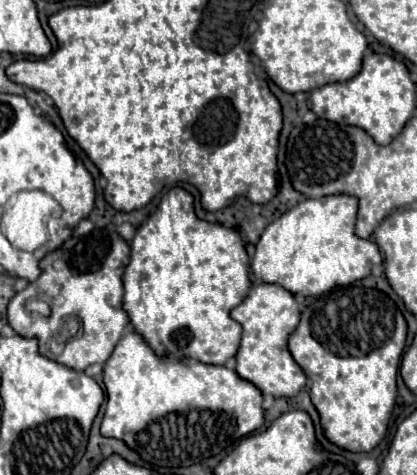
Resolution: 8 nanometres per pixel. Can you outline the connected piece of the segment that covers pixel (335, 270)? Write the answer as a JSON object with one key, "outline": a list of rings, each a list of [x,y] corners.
{"outline":[[[332,194],[332,196],[322,196],[318,200],[314,198],[302,200],[264,230],[264,234],[256,244],[256,254],[250,266],[252,272],[264,282],[280,284],[292,294],[302,294],[302,296],[320,296],[334,286],[348,286],[356,280],[366,278],[372,272],[372,266],[382,264],[382,254],[372,240],[364,240],[354,234],[356,210],[358,210],[358,200],[348,194]]]}

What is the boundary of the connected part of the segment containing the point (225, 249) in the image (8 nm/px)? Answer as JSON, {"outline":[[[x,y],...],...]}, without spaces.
{"outline":[[[174,186],[162,196],[158,210],[138,228],[130,246],[132,260],[124,270],[124,308],[138,334],[144,336],[154,352],[158,356],[196,358],[206,364],[226,364],[226,360],[236,356],[242,326],[232,320],[230,310],[248,296],[252,286],[248,272],[250,258],[240,232],[200,220],[194,210],[194,196]]]}

